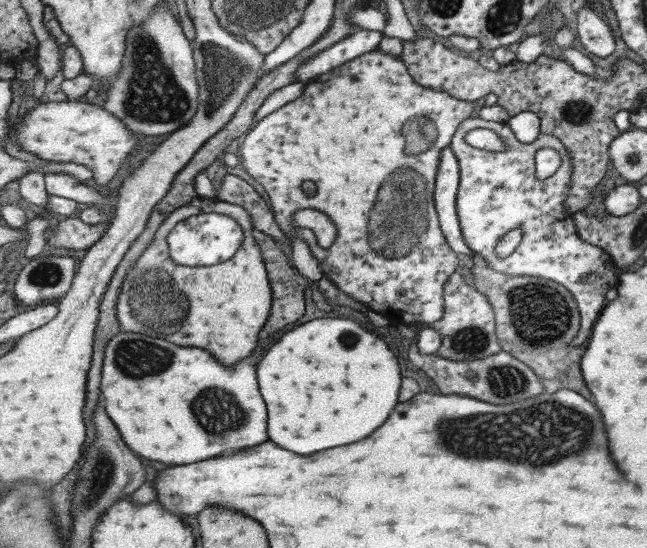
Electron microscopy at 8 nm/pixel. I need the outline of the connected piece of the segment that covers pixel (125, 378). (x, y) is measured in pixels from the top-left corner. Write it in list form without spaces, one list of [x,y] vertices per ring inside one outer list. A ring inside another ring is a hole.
[[[122,331],[106,348],[103,372],[103,398],[109,404],[109,416],[117,420],[121,436],[137,454],[165,464],[193,464],[221,456],[227,450],[241,450],[267,442],[267,406],[259,392],[257,362],[253,356],[235,366],[223,366],[209,350],[181,348],[145,333]]]

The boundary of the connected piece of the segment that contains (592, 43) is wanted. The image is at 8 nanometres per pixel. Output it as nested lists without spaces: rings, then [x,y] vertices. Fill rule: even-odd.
[[[584,5],[578,10],[574,28],[584,48],[595,56],[605,58],[613,52],[615,43],[611,29],[607,23],[597,17],[591,7]]]

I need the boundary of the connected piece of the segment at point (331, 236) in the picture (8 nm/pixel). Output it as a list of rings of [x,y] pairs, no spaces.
[[[312,208],[299,209],[292,216],[293,222],[294,226],[314,230],[323,248],[329,248],[337,238],[337,227],[326,212]]]

